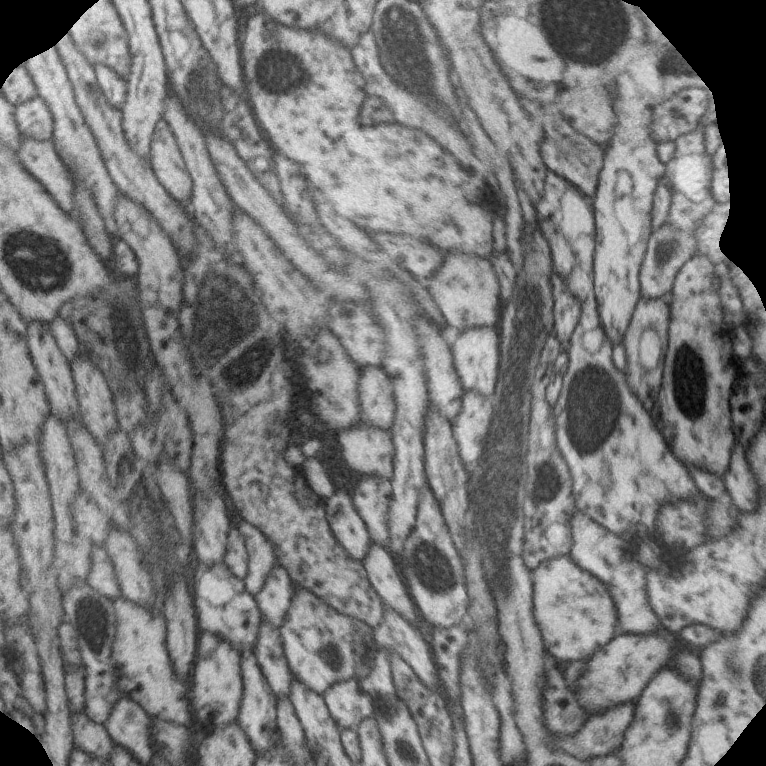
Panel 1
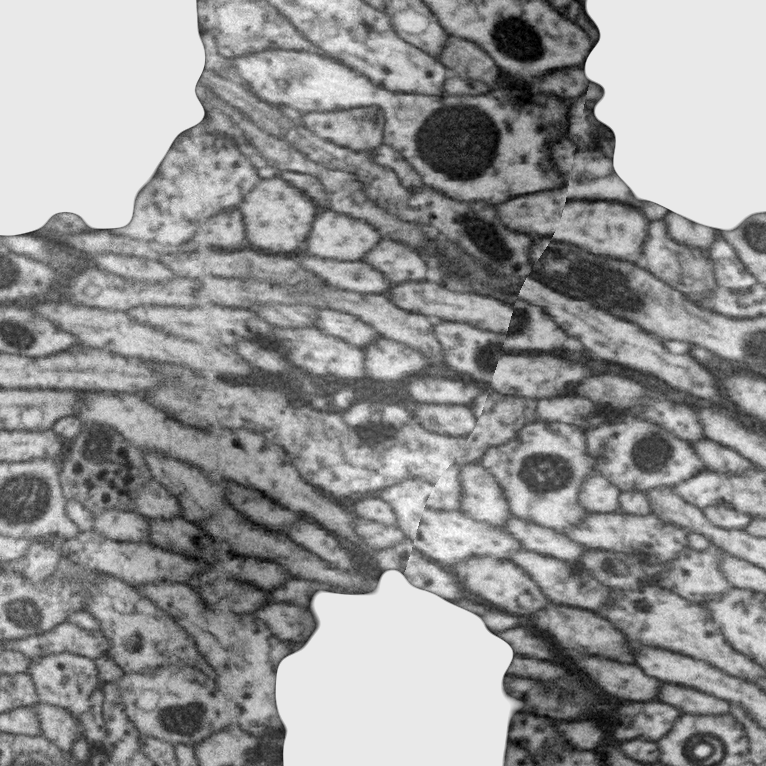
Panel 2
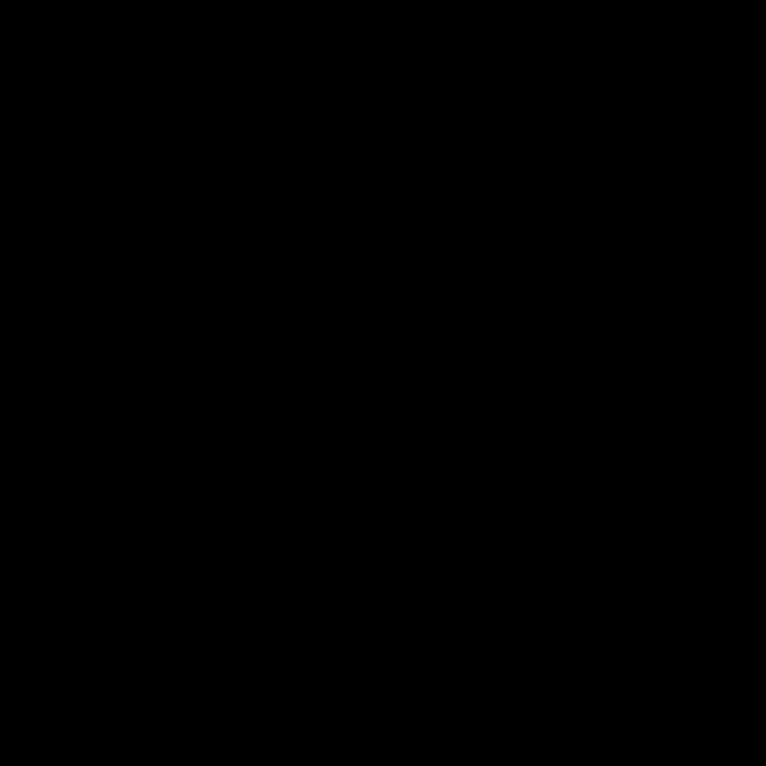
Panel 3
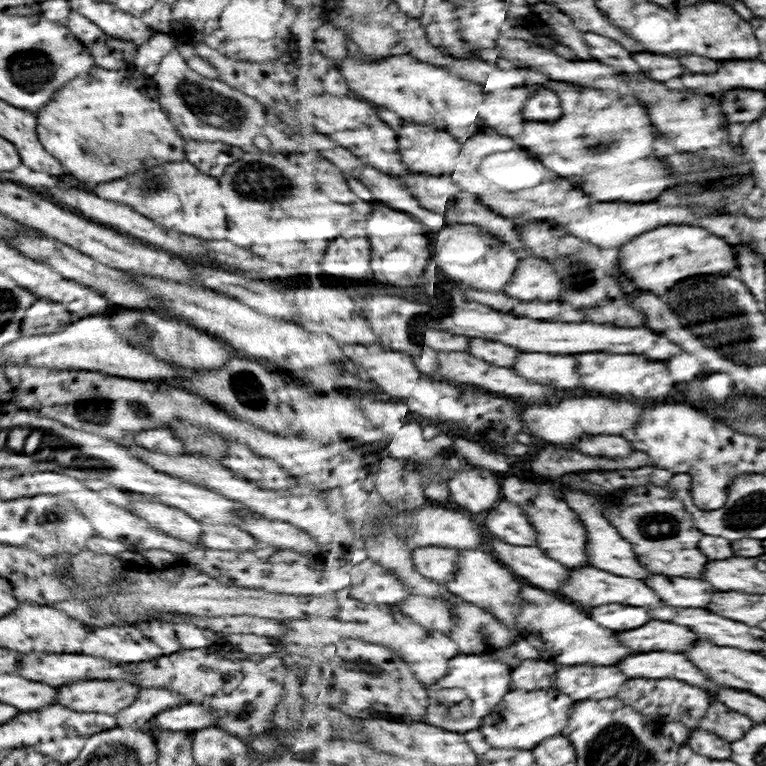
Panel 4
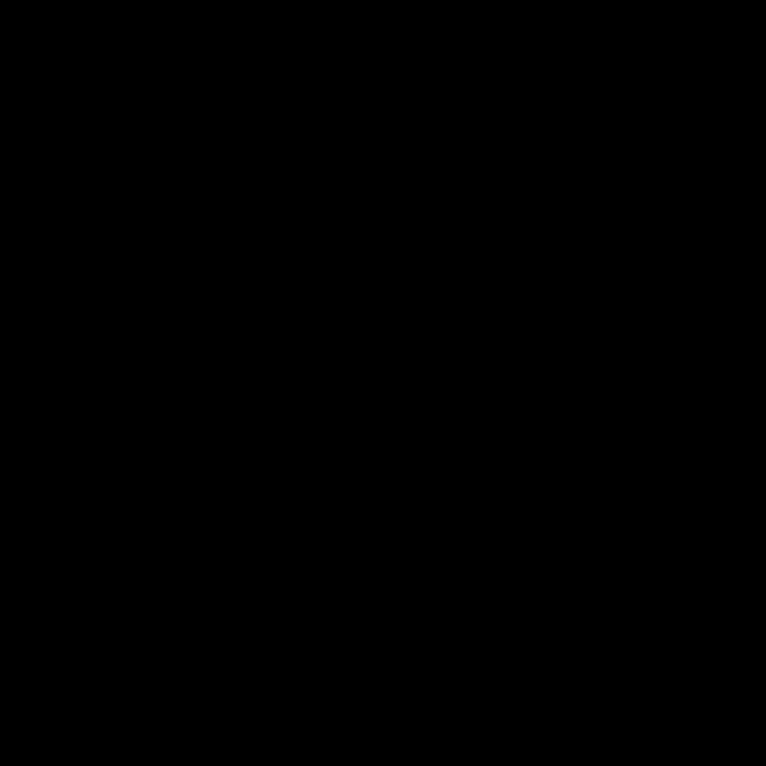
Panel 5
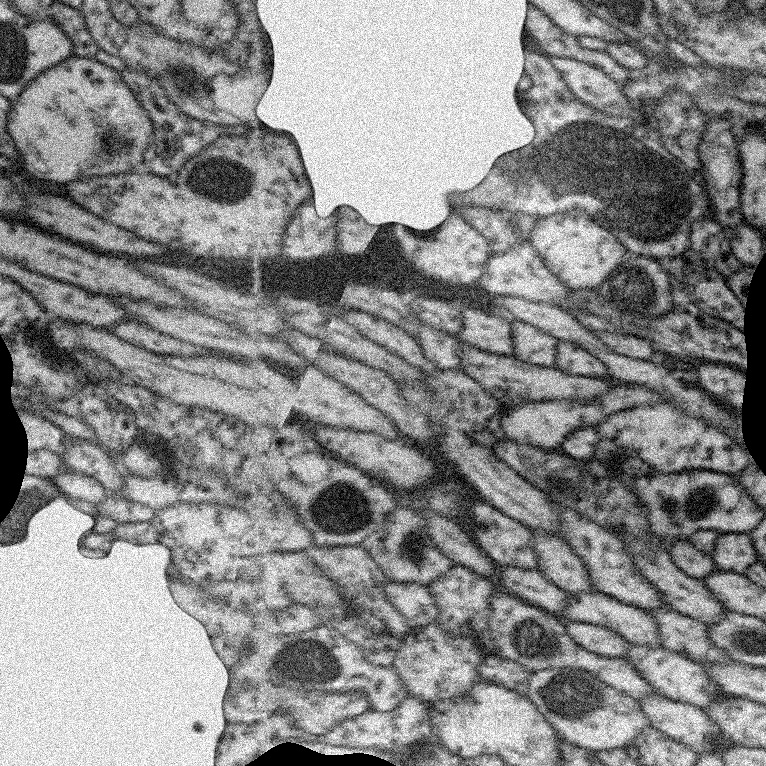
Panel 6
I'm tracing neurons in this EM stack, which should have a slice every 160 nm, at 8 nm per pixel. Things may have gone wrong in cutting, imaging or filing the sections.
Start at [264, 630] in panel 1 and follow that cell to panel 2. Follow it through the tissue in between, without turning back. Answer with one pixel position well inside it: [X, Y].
[538, 539]

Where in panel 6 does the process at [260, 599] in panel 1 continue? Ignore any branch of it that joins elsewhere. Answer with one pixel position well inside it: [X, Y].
[613, 569]

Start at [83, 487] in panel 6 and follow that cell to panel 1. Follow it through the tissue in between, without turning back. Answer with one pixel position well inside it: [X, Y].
[95, 399]

